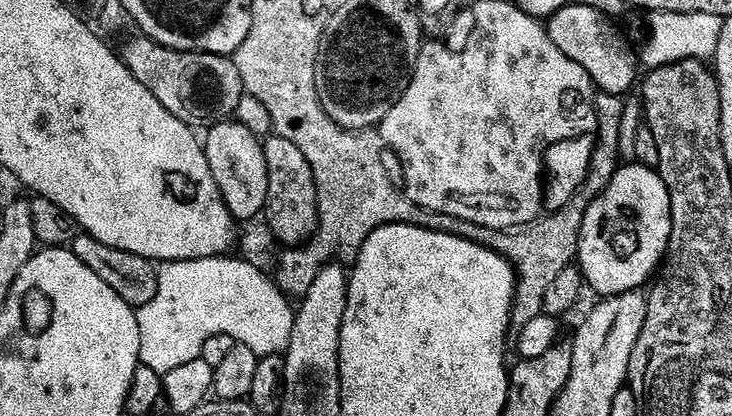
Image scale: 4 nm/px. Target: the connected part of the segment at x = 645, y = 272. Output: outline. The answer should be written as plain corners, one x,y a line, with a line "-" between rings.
632,162
629,168
621,167
608,184
608,188
588,206
584,213
584,225
580,230
580,253
578,259
578,268
584,271
587,285
597,292
601,297
607,298
611,296
622,295
624,292
634,292
643,289
648,279
661,267
662,261
669,253
669,245
672,242
672,196
668,192
668,188
664,185
664,180
660,176
659,171
655,167
639,162

